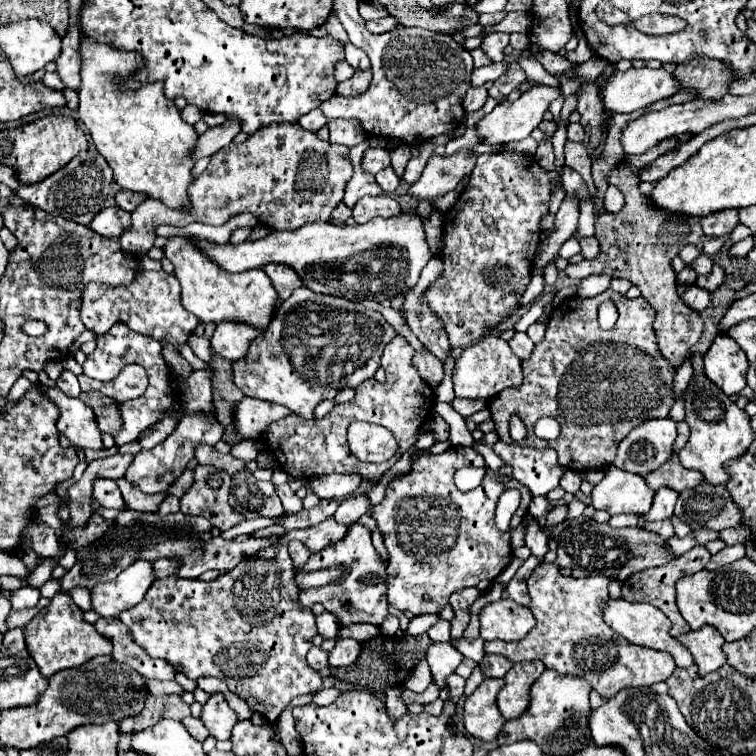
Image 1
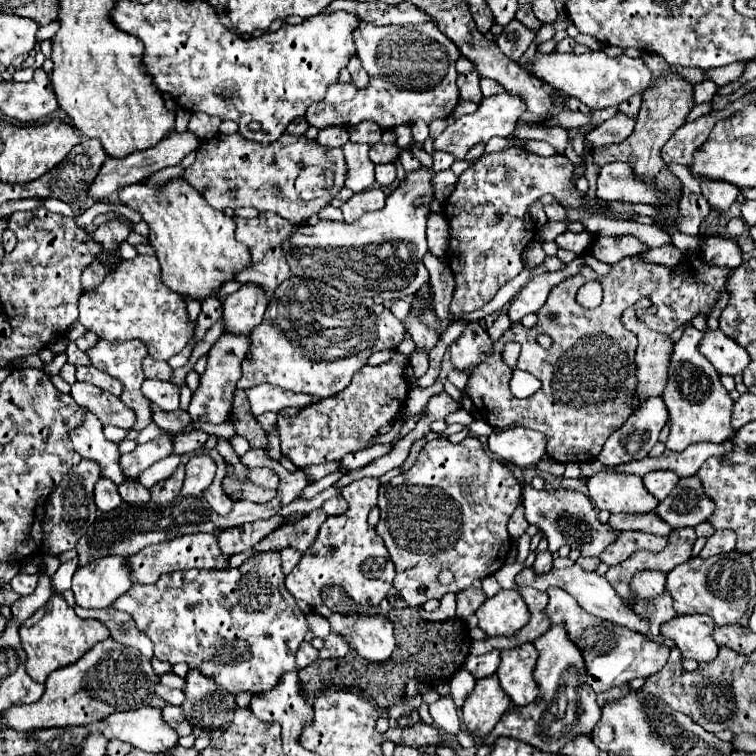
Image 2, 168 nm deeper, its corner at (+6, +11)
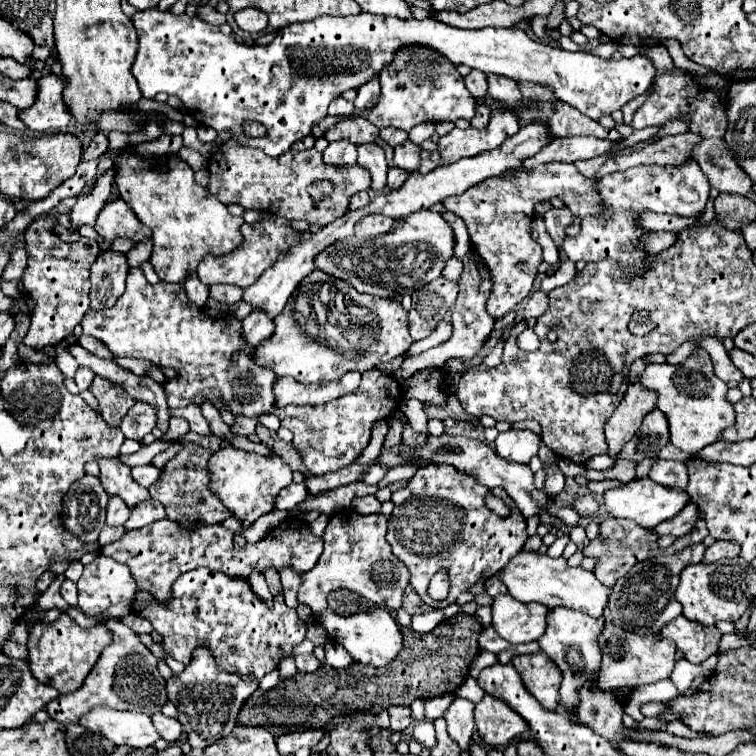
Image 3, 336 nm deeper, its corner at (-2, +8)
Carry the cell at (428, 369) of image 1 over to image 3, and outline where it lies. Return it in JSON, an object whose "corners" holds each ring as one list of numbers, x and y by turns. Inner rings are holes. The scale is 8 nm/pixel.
{"corners":[[443,276,429,282,421,292,413,292,413,308,409,312,409,332,413,340,423,340,437,328,447,308,455,304,457,292,459,284]]}

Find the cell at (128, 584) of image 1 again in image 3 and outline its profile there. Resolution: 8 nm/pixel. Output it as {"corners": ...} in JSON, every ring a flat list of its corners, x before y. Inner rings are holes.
{"corners":[[103,554,85,566,77,588,79,608,87,616,99,616,113,604,133,604,137,592,129,568]]}

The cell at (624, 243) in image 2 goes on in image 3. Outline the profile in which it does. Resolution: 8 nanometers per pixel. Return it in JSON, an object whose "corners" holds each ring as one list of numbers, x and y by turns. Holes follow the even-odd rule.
{"corners":[[653,232,653,234,645,234,645,238,639,238,639,248,649,252,649,254,659,254,663,250,667,250,675,240,677,234,673,232]]}

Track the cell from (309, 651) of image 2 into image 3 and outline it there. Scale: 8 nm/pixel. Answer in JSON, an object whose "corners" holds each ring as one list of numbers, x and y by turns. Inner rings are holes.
{"corners":[[299,654,295,656,295,664,299,668,299,672,315,672,321,662,315,658,315,654]]}

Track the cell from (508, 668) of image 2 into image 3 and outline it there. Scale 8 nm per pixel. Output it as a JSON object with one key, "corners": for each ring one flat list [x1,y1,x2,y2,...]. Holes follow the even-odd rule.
{"corners":[[539,652,527,656,513,656,511,664,521,674,521,680,529,694,535,696,545,710,555,710,559,700,561,672,553,664,553,660,545,652]]}

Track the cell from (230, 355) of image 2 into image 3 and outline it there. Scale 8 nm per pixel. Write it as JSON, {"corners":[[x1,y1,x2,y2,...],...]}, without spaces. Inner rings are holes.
{"corners":[[251,312,245,320,243,320,243,332,241,332,241,340,245,342,247,348,255,350,261,342,265,342,273,332,273,320,265,320,265,316,261,316,261,312]]}

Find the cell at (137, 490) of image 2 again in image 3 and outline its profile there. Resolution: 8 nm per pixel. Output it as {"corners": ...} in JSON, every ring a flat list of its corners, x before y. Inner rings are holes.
{"corners":[[147,498,147,500,139,502,137,508,131,510,131,516,125,522,125,528,127,530,137,530,137,528,147,526,147,524,153,524,153,522,157,522,161,518,165,518,165,508,159,502]]}

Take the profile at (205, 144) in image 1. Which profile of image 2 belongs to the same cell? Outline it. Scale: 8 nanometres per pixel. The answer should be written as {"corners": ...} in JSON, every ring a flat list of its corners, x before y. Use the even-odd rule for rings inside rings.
{"corners":[[185,131,185,133,171,133,169,137,165,137,163,141,159,141,153,149,145,149,141,153,131,153,129,157,123,157,123,159,113,159,113,157,107,157,105,159,105,165,101,167,101,171,97,173,93,185,89,187,89,195,87,199,93,199,93,201,103,201,103,199,109,199,119,187,123,185,131,185,131,183,141,183,143,179,151,177,153,173,165,169,165,167,173,167,173,165,179,165,181,159,189,153,189,151,195,151,199,147,199,139,191,133,191,131]]}

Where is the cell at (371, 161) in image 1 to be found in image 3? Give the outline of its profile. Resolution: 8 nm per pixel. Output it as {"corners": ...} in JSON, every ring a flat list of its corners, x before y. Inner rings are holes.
{"corners":[[411,140,395,146,393,148,393,162,397,168,401,168,405,172,415,172,421,164,421,146,417,146]]}

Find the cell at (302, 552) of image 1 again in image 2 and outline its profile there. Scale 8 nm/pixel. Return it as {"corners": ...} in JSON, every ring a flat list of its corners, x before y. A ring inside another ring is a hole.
{"corners":[[283,549,281,551,281,567,283,567,283,573,289,575,293,571,293,567,299,563,301,559,301,553,297,553,297,549]]}

